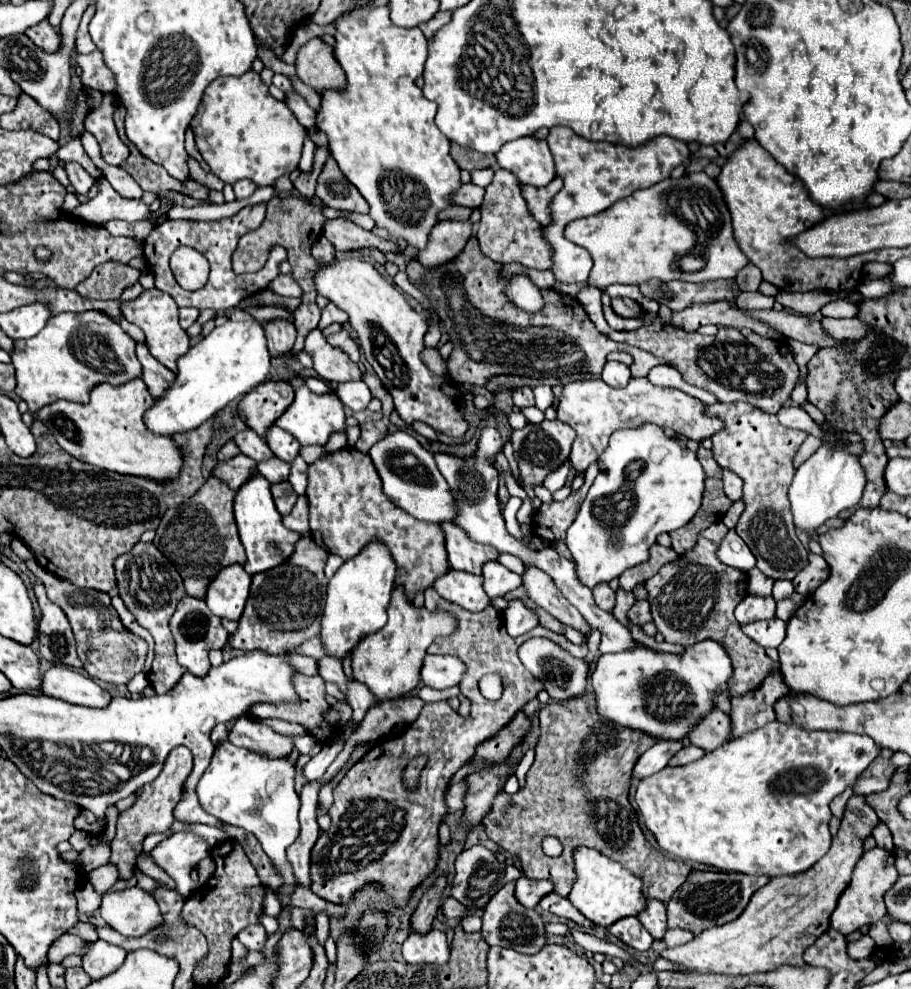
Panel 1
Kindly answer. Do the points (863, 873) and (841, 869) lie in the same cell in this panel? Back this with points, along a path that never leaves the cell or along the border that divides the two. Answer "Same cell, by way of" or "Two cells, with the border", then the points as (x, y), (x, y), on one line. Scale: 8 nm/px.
Two cells, with the border (831, 927), (830, 918), (832, 912), (836, 909), (842, 892), (848, 886), (854, 866), (863, 856), (863, 852)

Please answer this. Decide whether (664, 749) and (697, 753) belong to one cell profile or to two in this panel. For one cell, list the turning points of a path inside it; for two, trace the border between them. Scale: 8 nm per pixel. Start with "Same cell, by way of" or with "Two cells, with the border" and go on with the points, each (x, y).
Two cells, with the border (669, 765), (670, 760), (682, 748), (687, 747), (689, 743)

